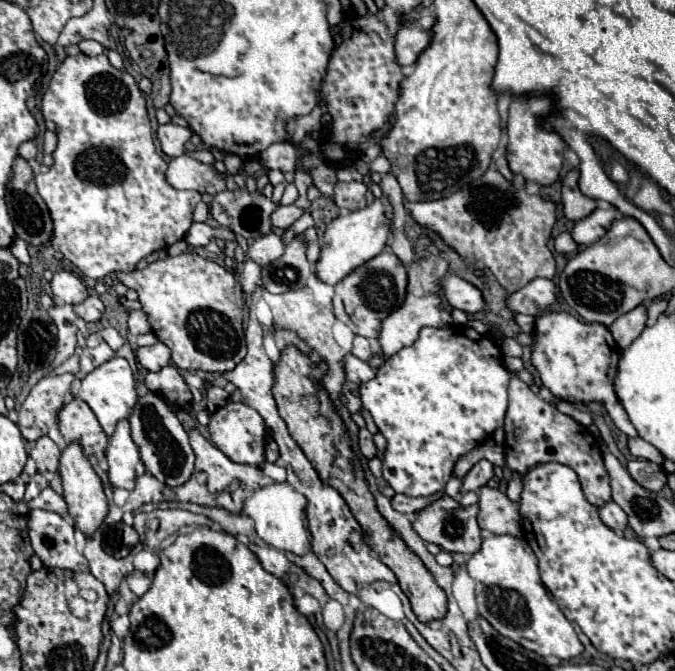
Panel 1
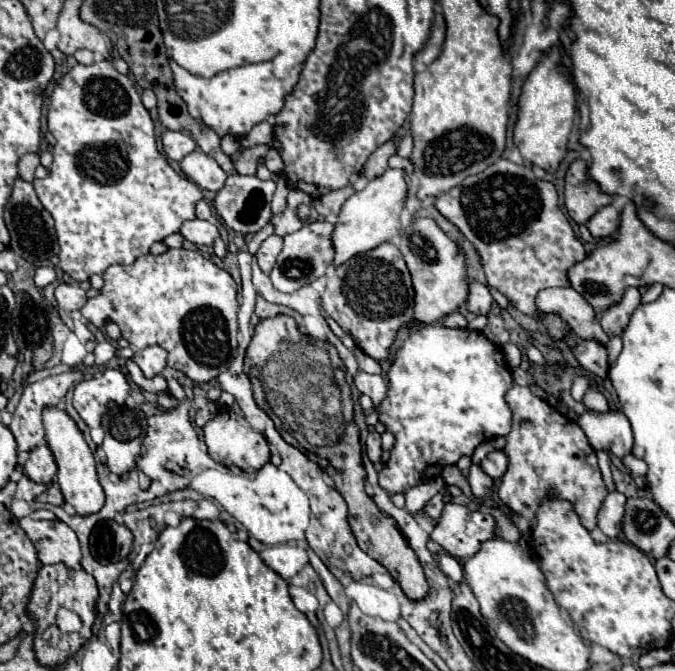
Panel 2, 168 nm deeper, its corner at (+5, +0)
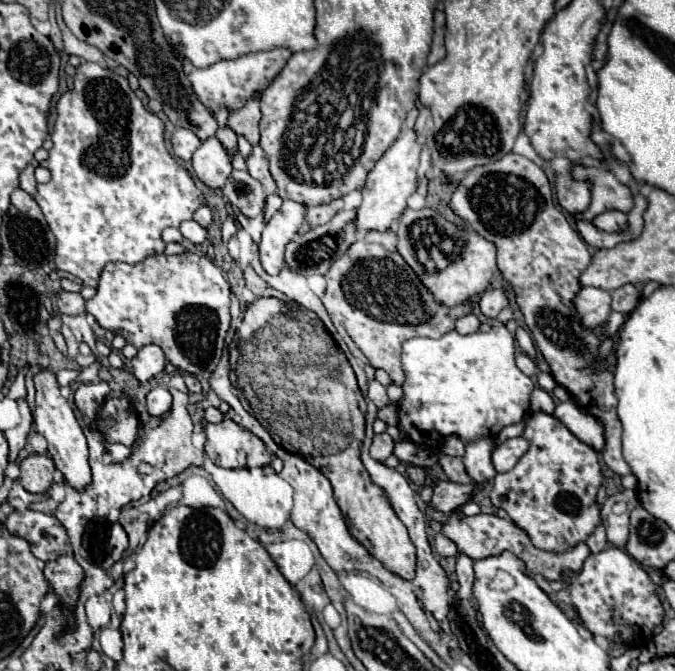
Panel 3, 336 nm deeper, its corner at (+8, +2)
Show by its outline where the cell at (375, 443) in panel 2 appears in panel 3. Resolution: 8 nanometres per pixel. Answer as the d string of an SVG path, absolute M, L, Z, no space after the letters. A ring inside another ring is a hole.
M376 434L374 436L372 448L370 448L370 456L374 460L384 462L392 454L392 450L394 450L394 442L392 442L392 438L388 434Z

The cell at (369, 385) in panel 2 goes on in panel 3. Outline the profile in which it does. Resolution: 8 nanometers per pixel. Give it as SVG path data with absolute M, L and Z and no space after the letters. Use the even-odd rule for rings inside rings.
M370 380L370 388L368 388L368 398L378 406L378 408L384 408L390 404L388 400L388 394L386 394L386 388L378 382L378 380Z

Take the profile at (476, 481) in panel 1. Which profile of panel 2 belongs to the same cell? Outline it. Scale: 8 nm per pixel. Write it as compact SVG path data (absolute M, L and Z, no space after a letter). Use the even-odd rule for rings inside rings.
M495 450L495 452L491 452L485 460L481 460L479 466L483 468L483 472L485 472L487 476L491 476L493 480L497 480L497 478L501 478L501 476L505 474L507 456L505 456L503 450Z

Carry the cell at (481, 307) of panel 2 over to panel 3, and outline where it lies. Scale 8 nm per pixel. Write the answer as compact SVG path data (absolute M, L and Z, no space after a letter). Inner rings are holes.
M488 288L480 298L480 310L488 318L496 318L502 308L508 306L508 296L504 288Z

